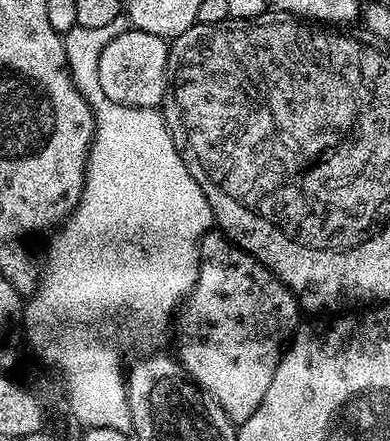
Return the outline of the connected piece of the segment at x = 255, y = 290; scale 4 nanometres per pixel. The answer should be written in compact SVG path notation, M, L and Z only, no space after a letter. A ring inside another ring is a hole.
M209 230L200 242L200 268L198 269L196 284L178 311L178 323L180 319L180 352L178 352L178 358L191 379L207 395L214 397L214 401L218 401L218 405L222 405L225 413L232 418L232 422L237 425L242 424L248 420L250 413L254 413L254 409L258 409L258 405L262 405L262 396L266 393L270 380L274 377L274 369L278 365L280 356L284 354L286 344L291 340L298 324L301 322L300 315L302 316L302 308L296 296L281 279L274 277L274 273L270 273L270 269L266 269L266 265L259 263L256 258L243 251L238 245L234 245L219 230Z

